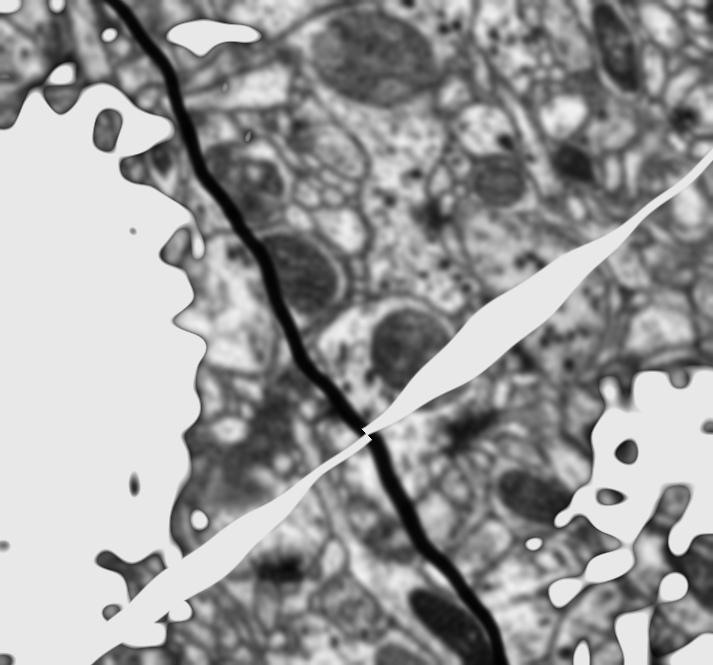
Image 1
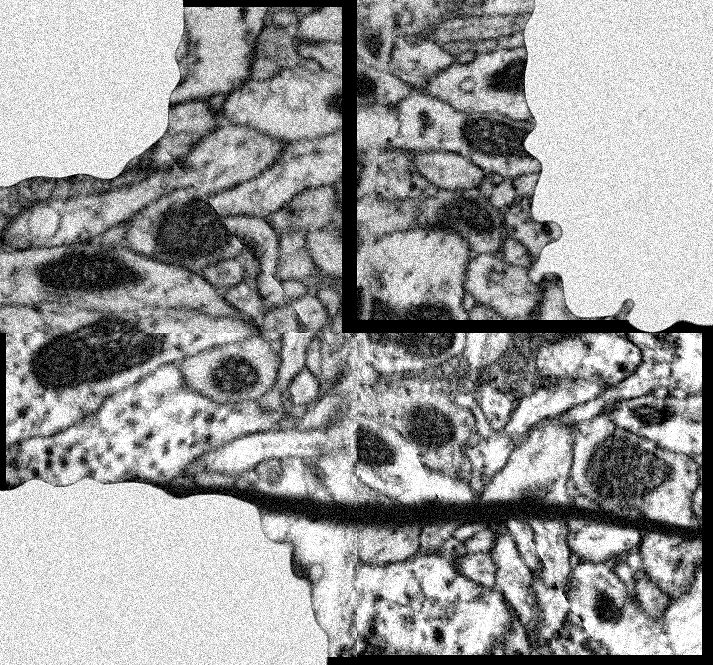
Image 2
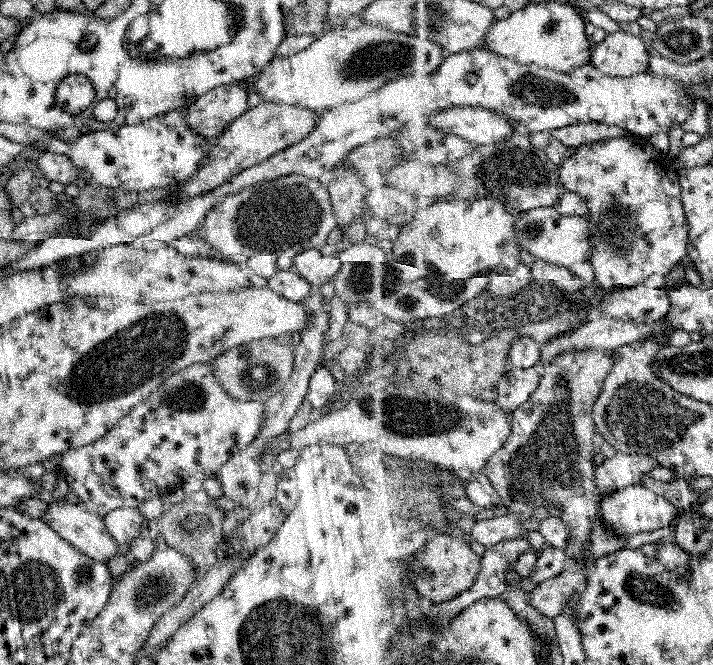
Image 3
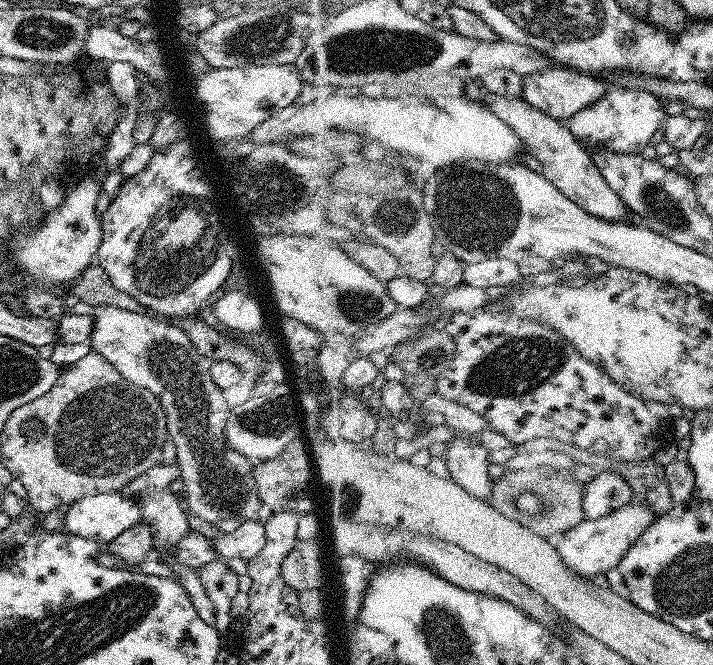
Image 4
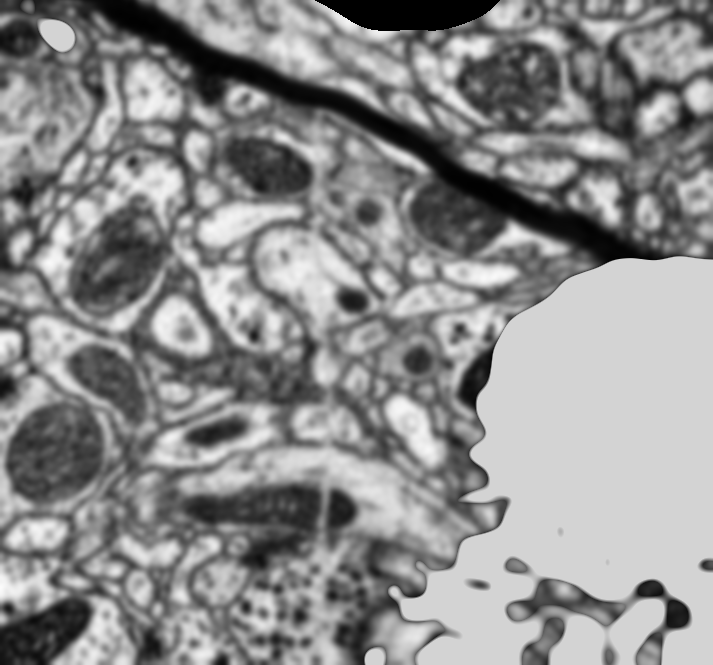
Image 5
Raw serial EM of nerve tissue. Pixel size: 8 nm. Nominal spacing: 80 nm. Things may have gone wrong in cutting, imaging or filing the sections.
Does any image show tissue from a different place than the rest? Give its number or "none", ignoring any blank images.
1

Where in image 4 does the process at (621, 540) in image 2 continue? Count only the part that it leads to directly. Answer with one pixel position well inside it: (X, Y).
(98, 518)

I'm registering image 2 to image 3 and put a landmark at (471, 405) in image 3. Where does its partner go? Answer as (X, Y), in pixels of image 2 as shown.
(446, 470)

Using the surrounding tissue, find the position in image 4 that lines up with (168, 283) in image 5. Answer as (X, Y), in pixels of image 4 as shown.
(229, 273)

